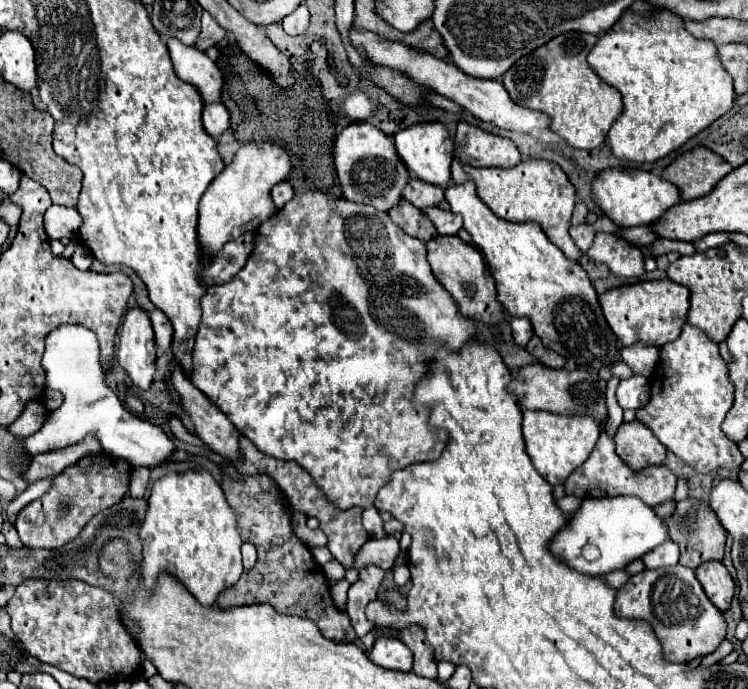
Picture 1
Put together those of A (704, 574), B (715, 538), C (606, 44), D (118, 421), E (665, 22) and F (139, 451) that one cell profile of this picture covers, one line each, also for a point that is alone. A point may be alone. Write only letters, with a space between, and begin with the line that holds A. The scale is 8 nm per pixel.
A
B
C E
D F

